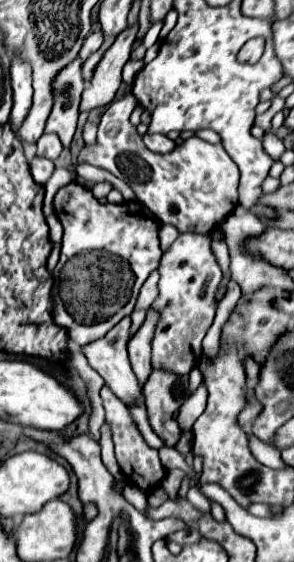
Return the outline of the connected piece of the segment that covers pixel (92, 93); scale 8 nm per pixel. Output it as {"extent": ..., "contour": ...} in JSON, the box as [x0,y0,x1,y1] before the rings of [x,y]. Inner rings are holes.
{"extent":[81,22,139,110],"contour":[[[135,22],[131,28],[125,28],[113,42],[113,46],[103,54],[103,60],[97,64],[95,74],[91,78],[91,84],[83,90],[81,110],[93,110],[97,106],[111,104],[119,86],[121,86],[121,70],[131,54],[131,44],[137,38],[139,22]]]}

